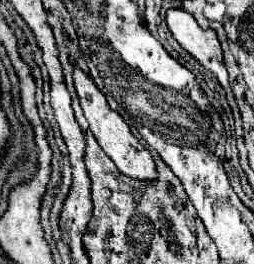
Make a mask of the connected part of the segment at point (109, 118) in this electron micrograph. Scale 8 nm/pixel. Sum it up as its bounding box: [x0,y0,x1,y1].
[72,66,156,180]

